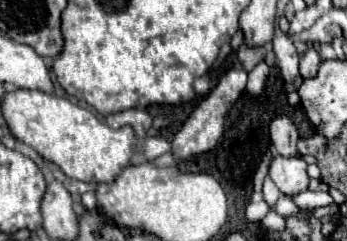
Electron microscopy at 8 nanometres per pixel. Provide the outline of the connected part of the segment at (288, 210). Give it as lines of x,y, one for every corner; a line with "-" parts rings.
282,195
282,197
276,201
274,209
276,209
276,213
278,213
278,215
282,215
282,217
288,217
288,215
298,215
296,203
294,203
290,197
286,197
286,195

